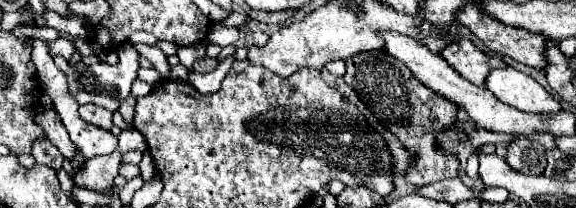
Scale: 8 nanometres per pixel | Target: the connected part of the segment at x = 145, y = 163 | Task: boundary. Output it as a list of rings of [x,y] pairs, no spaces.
[[[149,151],[143,153],[143,159],[139,163],[139,168],[144,181],[150,181],[154,177],[155,165]]]

